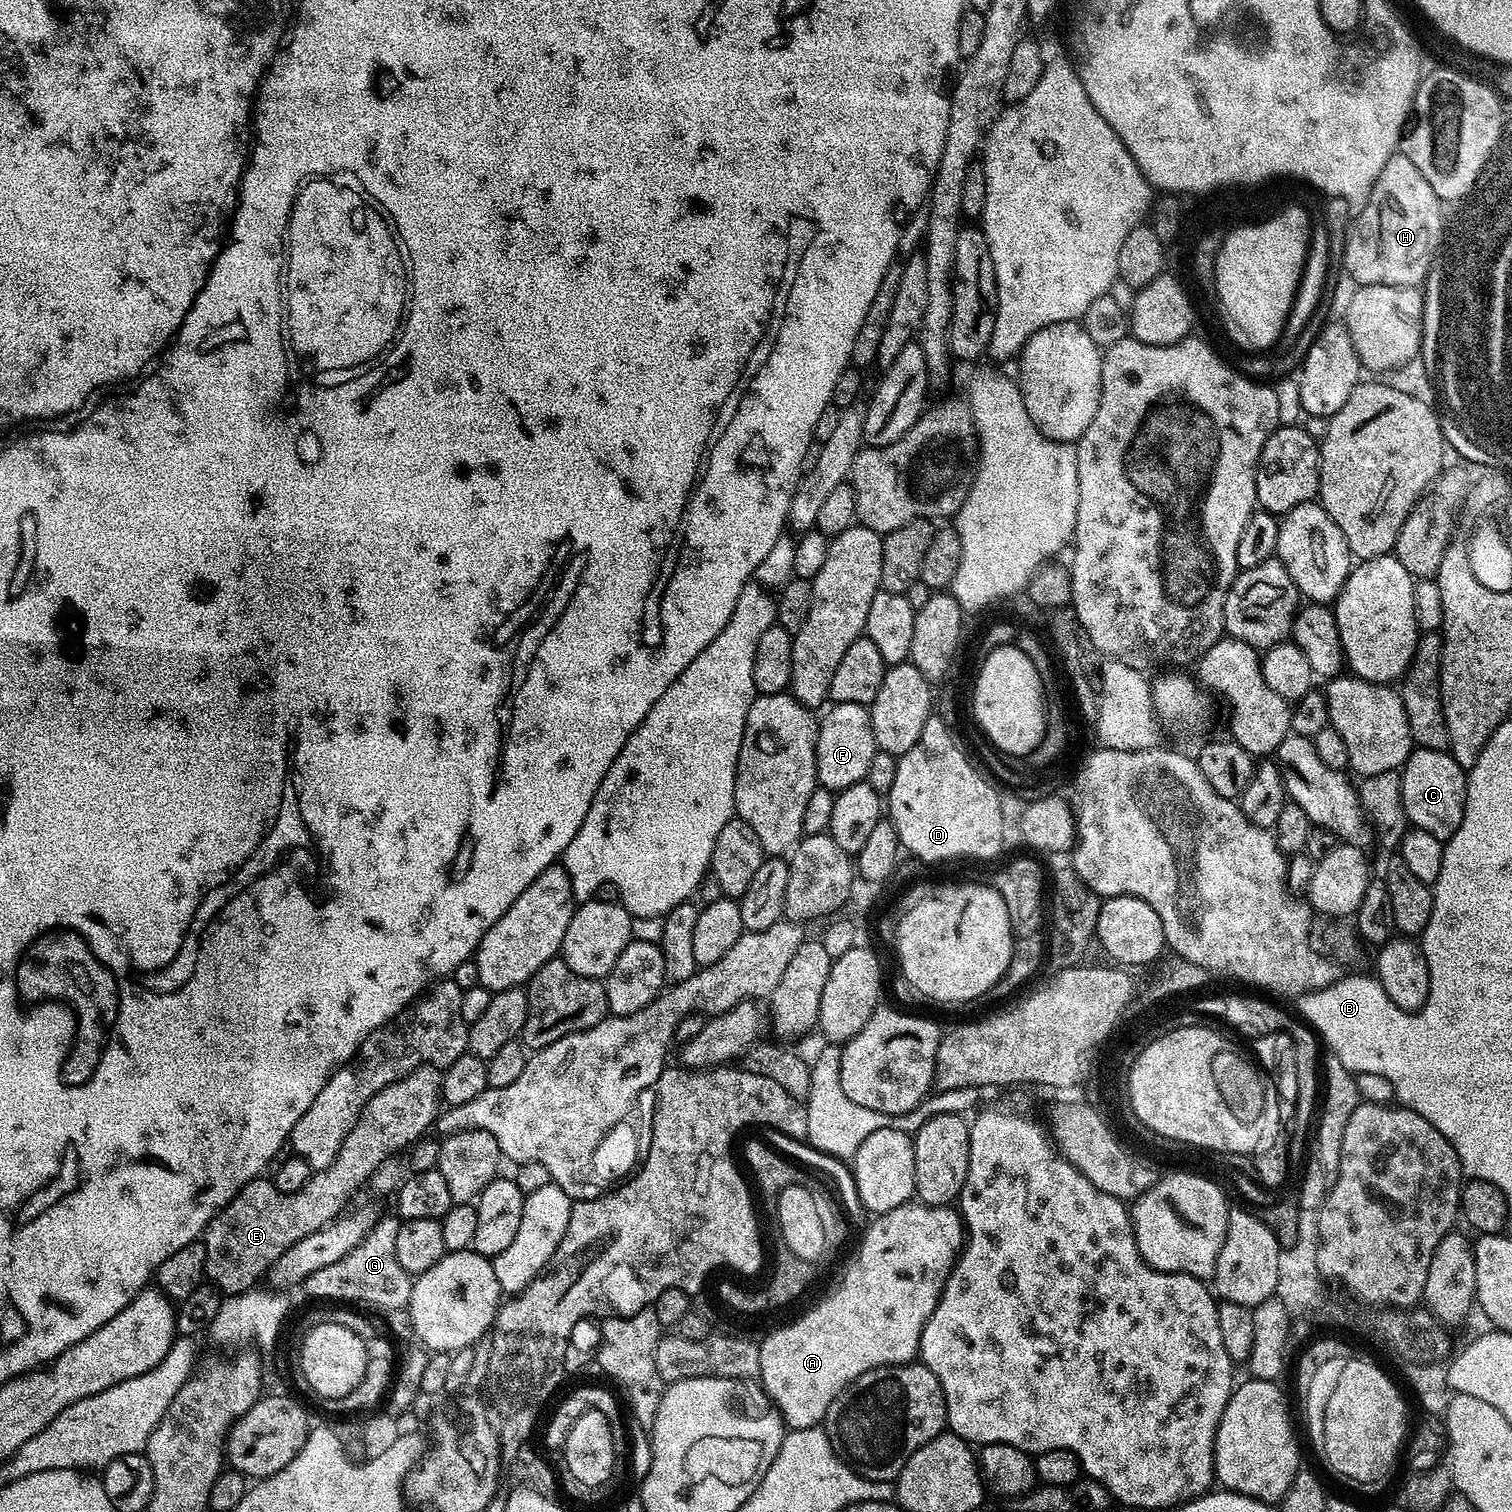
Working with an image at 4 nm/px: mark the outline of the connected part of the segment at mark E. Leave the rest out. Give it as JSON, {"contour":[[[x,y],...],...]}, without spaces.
{"contour":[[[422,1063],[408,1072],[400,1080],[394,1080],[386,1085],[380,1092],[367,1097],[367,1101],[360,1110],[360,1116],[356,1124],[346,1134],[342,1141],[338,1154],[330,1166],[313,1171],[310,1182],[302,1186],[302,1190],[283,1192],[276,1188],[271,1179],[257,1178],[249,1182],[236,1197],[227,1204],[223,1210],[208,1223],[202,1233],[202,1239],[206,1246],[205,1277],[210,1281],[211,1287],[229,1296],[238,1295],[248,1289],[255,1289],[258,1282],[256,1279],[263,1277],[272,1263],[294,1242],[302,1242],[306,1234],[314,1234],[322,1230],[326,1225],[337,1219],[343,1213],[348,1199],[359,1190],[363,1184],[367,1185],[378,1169],[385,1167],[386,1162],[395,1152],[407,1149],[425,1135],[424,1132],[431,1124],[437,1123],[442,1112],[442,1097],[440,1095],[441,1069],[434,1065]]]}

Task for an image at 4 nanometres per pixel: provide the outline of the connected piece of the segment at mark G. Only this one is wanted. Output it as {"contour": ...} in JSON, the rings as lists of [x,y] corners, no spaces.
{"contour":[[[389,1214],[373,1223],[372,1229],[344,1258],[331,1266],[322,1266],[306,1278],[302,1291],[316,1300],[357,1300],[376,1308],[407,1309],[412,1293],[413,1277],[398,1262],[397,1239],[401,1221]]]}

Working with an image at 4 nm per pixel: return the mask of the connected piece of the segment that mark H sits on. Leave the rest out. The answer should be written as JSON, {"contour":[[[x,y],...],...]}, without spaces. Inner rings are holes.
{"contour":[[[1394,154],[1382,166],[1366,206],[1351,221],[1342,268],[1356,279],[1357,285],[1414,288],[1423,285],[1445,236],[1444,210],[1438,194],[1434,194],[1434,186],[1422,178],[1422,170],[1410,158]]]}

